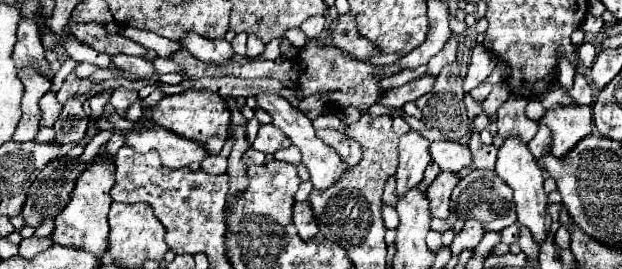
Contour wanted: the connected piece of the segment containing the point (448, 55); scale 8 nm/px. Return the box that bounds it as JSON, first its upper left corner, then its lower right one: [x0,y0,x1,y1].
[428,32,458,78]

